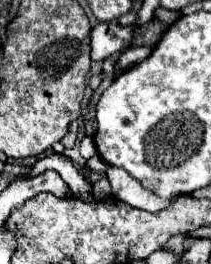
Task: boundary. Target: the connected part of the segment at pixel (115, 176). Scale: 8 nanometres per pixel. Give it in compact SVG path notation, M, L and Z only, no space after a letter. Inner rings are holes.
M108 167L106 175L112 185L112 195L136 209L162 211L166 205L170 205L174 201L174 197L172 199L154 197L154 193L150 193L148 189L142 189L142 185L134 177L130 177L130 173L126 173L124 169Z

